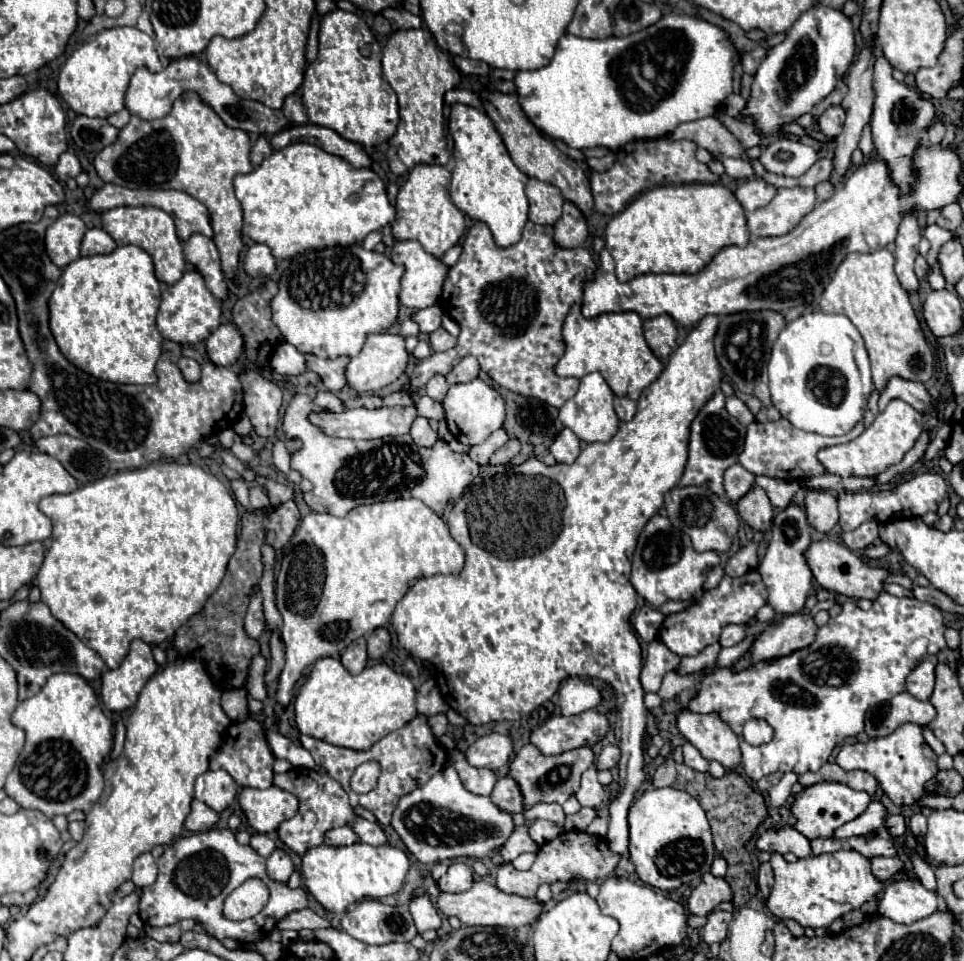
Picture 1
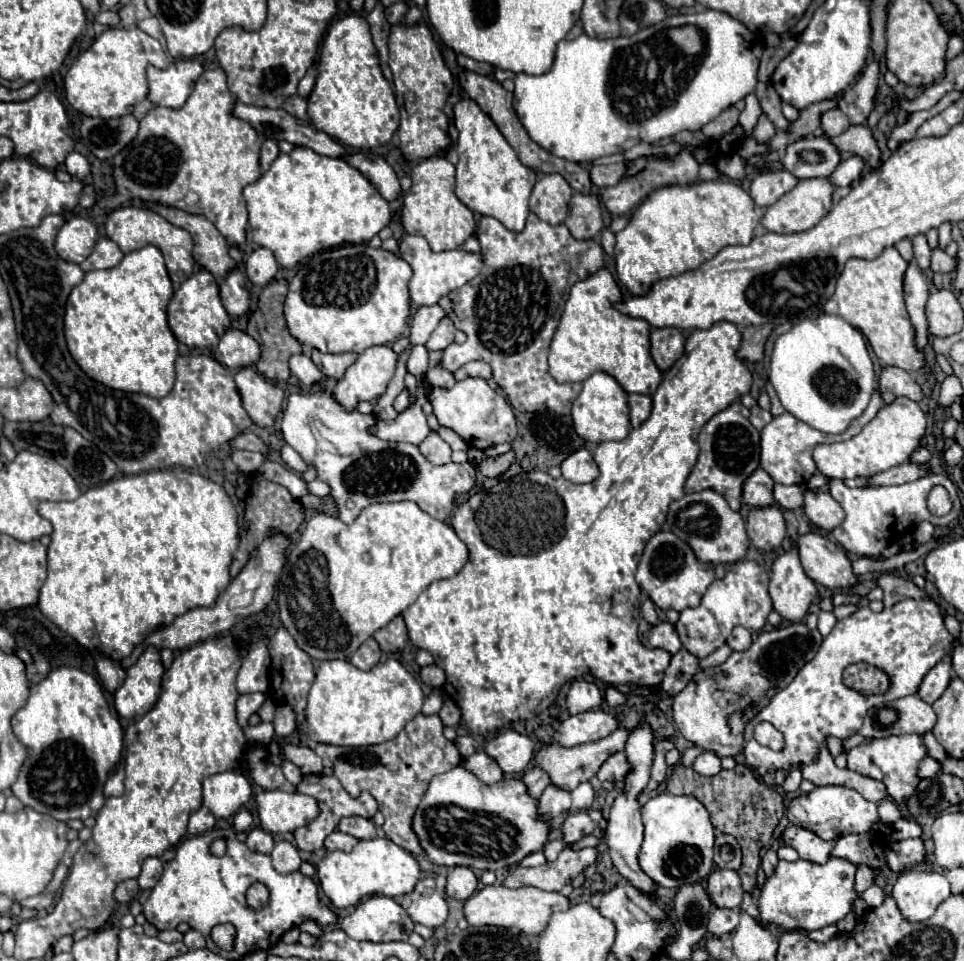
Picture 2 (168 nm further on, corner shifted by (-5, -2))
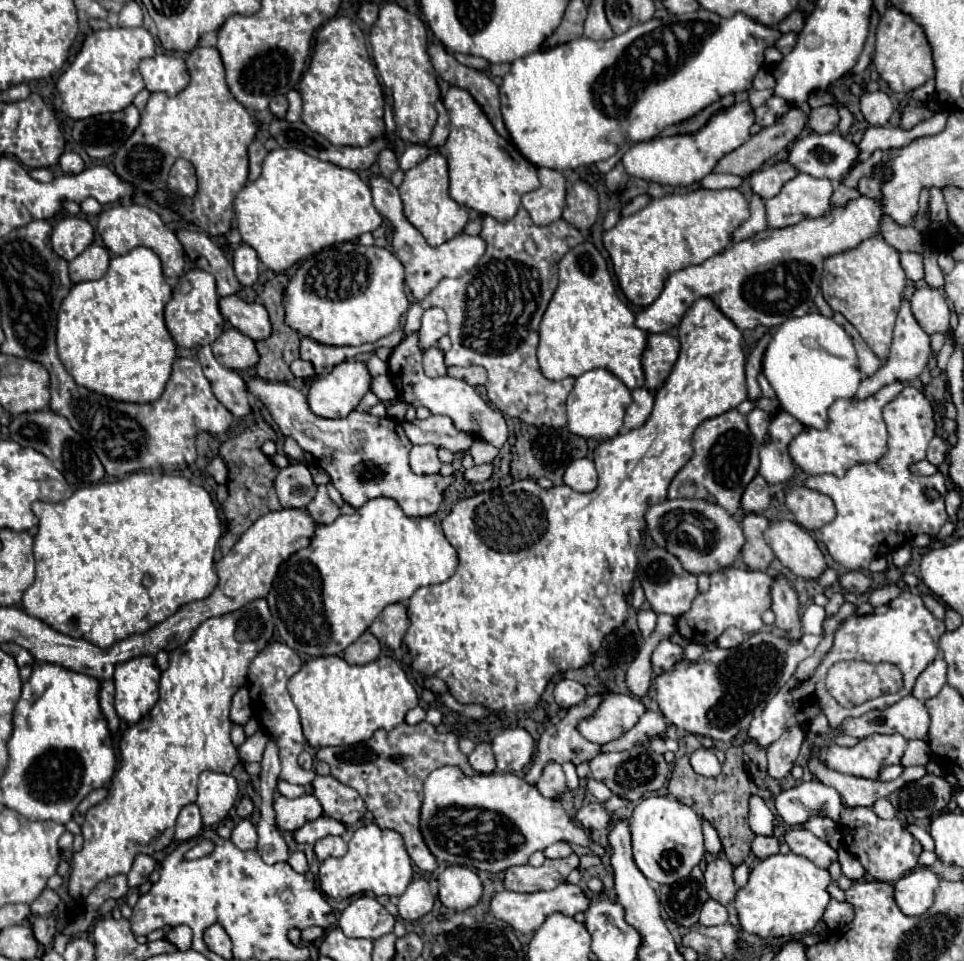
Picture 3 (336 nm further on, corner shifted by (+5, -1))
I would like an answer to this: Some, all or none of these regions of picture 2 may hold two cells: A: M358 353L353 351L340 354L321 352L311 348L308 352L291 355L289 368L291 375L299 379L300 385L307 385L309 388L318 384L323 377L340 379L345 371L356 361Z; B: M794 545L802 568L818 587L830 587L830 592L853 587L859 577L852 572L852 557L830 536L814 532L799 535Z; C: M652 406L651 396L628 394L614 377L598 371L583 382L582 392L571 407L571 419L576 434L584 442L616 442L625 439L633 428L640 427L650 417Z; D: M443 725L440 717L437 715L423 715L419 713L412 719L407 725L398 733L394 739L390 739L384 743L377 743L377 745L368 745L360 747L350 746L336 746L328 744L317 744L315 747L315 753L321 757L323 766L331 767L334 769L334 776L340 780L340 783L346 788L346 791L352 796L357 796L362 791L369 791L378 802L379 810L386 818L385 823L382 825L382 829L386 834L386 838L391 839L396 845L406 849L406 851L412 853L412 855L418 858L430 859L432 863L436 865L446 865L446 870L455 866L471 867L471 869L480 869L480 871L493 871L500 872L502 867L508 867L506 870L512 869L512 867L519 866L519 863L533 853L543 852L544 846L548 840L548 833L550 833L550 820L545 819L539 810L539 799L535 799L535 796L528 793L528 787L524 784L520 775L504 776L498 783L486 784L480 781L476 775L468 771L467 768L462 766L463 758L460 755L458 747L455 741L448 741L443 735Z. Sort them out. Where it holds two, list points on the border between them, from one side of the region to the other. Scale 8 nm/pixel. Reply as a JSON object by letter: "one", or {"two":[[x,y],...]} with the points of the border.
{"A":{"two":[[309,352],[310,358],[324,376]]},"B":"one","C":{"two":[[629,394],[627,396],[628,415],[630,424],[633,427]]},"D":{"two":[[461,764],[436,774],[429,781],[421,801],[415,808],[411,826],[425,856]]}}

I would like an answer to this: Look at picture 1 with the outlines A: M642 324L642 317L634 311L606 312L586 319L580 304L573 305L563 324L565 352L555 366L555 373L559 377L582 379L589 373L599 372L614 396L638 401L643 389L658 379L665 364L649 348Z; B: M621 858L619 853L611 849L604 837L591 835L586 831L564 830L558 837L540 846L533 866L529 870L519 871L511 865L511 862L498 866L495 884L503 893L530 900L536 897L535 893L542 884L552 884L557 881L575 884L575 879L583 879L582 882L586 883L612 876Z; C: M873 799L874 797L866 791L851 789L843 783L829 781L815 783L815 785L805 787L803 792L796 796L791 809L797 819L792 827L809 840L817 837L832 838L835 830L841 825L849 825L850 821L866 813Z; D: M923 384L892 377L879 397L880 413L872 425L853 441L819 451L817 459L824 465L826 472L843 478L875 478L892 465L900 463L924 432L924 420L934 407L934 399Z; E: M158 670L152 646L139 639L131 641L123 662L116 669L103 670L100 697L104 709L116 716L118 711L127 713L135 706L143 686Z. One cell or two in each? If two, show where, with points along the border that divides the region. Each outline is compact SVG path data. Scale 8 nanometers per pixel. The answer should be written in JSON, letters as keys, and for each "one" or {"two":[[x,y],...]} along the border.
{"A":"one","B":"one","C":"one","D":{"two":[[881,412],[892,400],[899,398],[925,415]]},"E":"one"}

